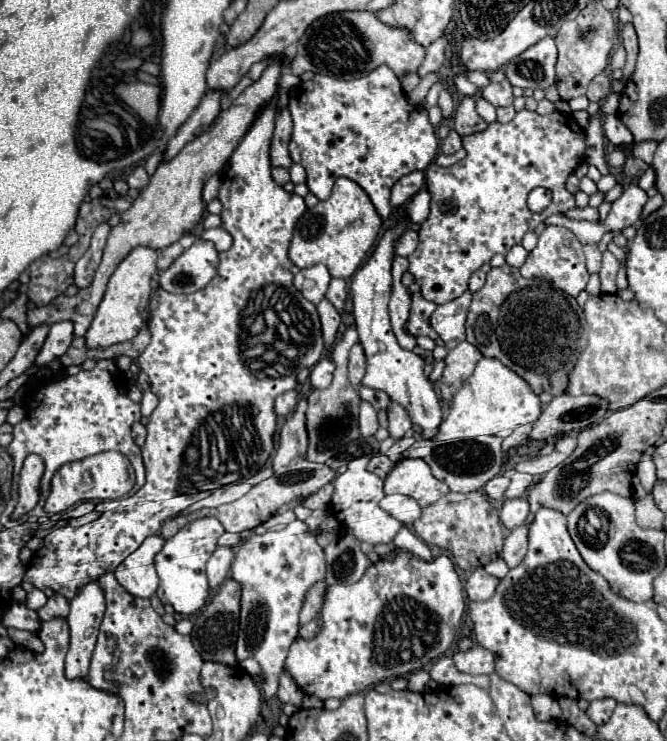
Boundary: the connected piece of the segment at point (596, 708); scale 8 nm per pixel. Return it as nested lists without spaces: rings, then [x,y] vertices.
[[[607,697],[607,699],[599,699],[599,701],[591,701],[589,709],[587,709],[587,717],[595,723],[595,725],[601,725],[601,723],[607,723],[613,709],[615,709],[617,701]]]

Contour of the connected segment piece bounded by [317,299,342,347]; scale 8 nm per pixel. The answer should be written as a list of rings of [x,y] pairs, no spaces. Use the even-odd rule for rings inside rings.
[[[323,299],[317,305],[317,311],[319,311],[319,317],[321,317],[321,325],[323,325],[325,347],[331,347],[333,345],[333,339],[335,339],[335,333],[338,333],[342,321],[341,315],[327,299]]]

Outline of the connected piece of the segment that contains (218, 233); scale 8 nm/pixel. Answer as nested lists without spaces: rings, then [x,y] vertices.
[[[217,227],[217,229],[205,229],[205,231],[201,233],[201,237],[213,241],[215,247],[217,247],[217,251],[227,251],[227,249],[231,247],[231,243],[233,243],[233,237],[231,237],[223,227]]]

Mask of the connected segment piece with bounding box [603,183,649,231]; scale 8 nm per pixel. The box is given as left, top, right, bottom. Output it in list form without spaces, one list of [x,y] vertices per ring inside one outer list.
[[[637,183],[629,185],[623,195],[613,203],[607,219],[603,221],[605,229],[625,229],[629,225],[637,225],[641,221],[641,211],[647,203],[647,191],[643,191]]]

